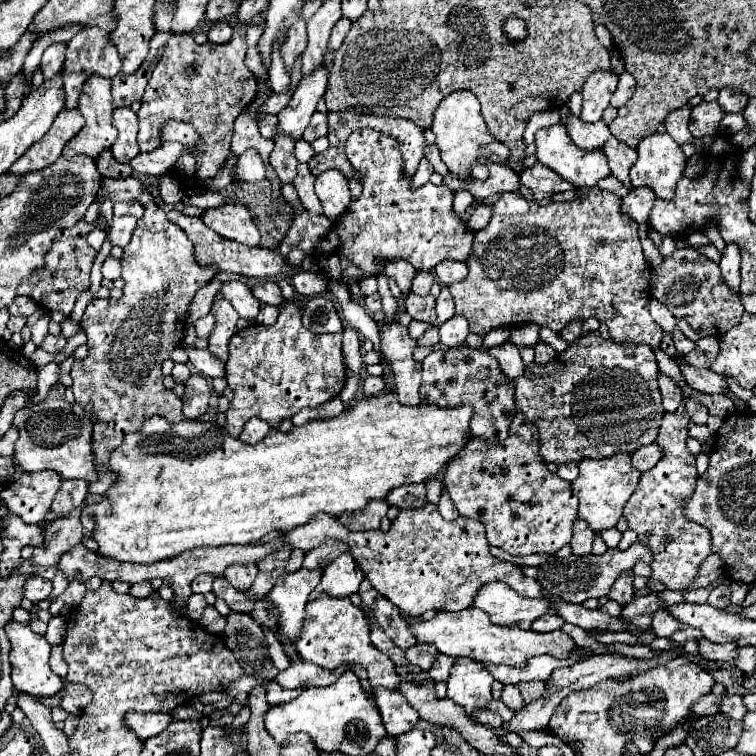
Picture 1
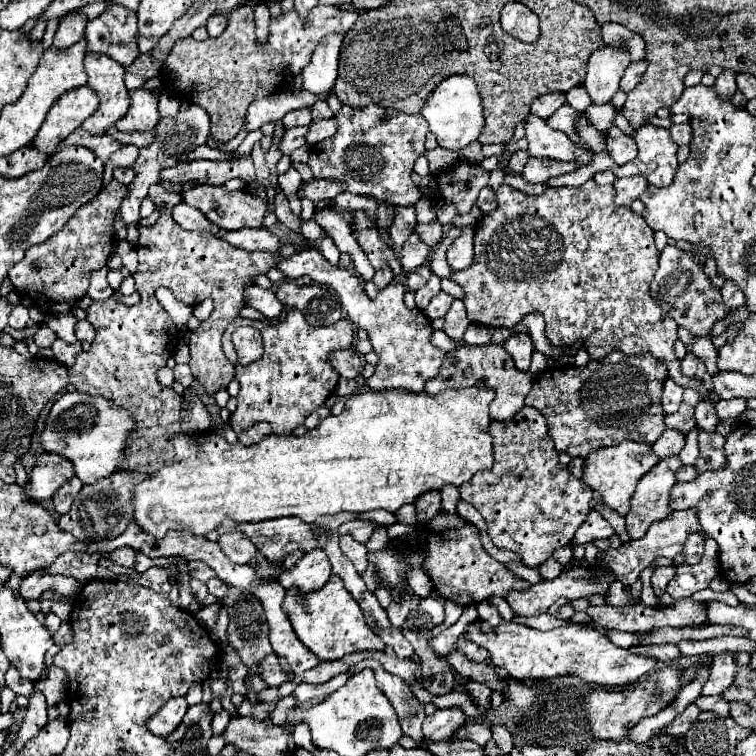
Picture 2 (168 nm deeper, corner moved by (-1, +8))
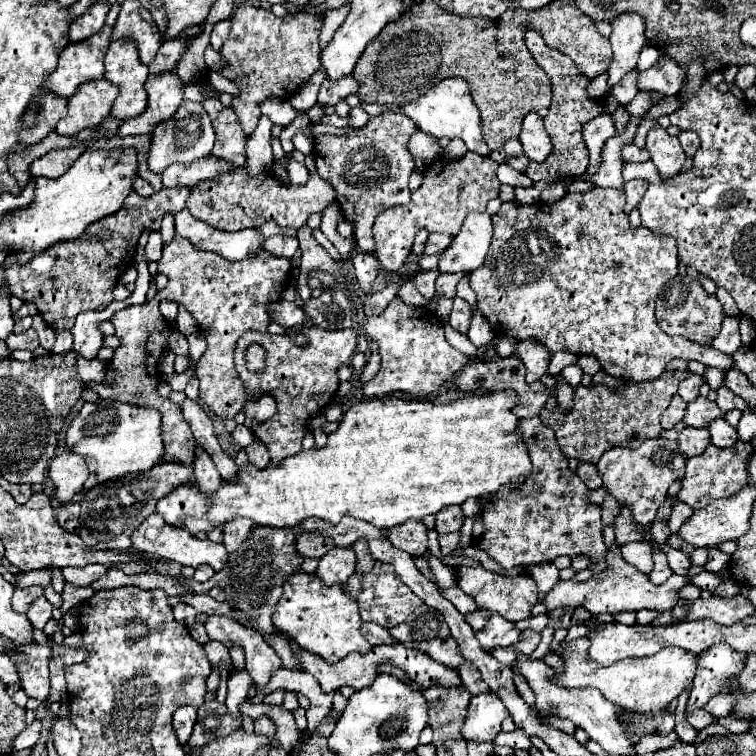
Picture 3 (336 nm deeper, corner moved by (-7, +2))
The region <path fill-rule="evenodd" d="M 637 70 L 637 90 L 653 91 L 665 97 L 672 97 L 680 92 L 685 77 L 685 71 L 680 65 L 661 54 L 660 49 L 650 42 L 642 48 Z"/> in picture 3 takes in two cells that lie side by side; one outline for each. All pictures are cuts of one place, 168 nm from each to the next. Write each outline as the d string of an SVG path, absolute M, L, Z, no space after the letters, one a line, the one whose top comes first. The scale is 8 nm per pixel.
M647 42L642 48L640 62L637 64L637 70L644 71L649 67L652 67L652 64L656 64L656 60L659 59L660 56L660 49L650 42Z
M661 54L656 64L637 75L637 90L653 91L661 96L672 97L680 92L685 71L674 60Z

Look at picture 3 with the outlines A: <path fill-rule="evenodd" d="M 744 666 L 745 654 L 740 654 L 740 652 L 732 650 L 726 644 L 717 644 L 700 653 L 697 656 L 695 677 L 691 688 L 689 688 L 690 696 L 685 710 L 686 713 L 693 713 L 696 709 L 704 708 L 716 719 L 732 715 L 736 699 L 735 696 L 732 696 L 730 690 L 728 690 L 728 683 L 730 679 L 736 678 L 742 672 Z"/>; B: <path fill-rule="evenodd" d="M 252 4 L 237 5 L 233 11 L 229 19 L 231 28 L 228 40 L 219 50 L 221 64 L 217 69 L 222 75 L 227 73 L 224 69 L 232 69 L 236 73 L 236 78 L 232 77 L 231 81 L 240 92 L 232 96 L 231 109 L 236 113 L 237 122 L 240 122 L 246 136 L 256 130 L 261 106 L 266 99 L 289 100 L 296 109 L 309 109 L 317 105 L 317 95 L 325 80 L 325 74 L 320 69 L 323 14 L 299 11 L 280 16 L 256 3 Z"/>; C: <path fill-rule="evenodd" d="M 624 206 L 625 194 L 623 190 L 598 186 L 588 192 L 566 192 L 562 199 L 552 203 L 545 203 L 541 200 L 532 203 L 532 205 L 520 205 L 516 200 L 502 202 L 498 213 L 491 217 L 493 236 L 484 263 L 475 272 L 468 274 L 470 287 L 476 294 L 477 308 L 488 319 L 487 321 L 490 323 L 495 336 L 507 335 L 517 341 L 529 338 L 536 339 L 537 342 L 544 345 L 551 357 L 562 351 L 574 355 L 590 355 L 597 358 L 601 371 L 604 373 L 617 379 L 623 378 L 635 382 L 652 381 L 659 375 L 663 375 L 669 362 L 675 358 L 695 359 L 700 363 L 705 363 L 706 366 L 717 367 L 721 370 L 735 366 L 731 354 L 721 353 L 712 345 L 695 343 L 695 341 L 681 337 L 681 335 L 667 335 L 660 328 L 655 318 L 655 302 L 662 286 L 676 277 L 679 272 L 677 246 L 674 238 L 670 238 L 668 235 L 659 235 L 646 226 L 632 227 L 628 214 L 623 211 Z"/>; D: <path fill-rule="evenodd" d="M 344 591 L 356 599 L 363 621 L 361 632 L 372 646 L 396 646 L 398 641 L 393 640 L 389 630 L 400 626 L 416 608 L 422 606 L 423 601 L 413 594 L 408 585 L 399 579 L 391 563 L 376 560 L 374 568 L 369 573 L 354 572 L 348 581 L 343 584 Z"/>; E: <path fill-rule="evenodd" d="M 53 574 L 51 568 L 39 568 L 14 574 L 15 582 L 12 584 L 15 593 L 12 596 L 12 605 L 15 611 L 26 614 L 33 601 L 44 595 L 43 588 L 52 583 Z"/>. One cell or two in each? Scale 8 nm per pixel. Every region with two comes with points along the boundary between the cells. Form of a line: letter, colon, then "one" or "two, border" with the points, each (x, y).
A: two, border (728, 690), (722, 690), (715, 694), (704, 707)
B: two, border (320, 69), (304, 84), (289, 100)
C: one
D: two, border (363, 622), (373, 621), (389, 629)
E: two, border (42, 588), (39, 585), (33, 585), (15, 590)

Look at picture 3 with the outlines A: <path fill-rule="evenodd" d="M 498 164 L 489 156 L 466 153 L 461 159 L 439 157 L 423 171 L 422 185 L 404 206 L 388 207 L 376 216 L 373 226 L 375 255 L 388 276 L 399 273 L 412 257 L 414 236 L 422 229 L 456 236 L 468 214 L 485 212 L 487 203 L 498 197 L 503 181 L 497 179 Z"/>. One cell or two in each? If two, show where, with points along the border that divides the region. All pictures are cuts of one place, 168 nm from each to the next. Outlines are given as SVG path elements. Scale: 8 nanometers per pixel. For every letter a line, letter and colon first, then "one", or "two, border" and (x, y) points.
A: one

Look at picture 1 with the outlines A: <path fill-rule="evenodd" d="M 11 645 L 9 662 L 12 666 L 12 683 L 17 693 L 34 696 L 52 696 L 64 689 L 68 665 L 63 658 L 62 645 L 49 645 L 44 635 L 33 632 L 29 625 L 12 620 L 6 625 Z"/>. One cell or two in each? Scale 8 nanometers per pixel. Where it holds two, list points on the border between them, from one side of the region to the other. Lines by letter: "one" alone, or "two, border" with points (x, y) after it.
A: two, border (51, 646), (48, 663), (64, 680)

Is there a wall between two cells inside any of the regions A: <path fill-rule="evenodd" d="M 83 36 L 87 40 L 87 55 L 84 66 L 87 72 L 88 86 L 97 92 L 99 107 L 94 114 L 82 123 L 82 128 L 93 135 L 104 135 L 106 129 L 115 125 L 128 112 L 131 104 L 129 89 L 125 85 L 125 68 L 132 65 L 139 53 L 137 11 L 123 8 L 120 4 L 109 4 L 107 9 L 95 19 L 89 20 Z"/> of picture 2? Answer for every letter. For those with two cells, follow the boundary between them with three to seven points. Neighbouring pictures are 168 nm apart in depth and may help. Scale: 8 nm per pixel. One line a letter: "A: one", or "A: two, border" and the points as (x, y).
A: two, border (87, 53), (102, 51), (125, 67)

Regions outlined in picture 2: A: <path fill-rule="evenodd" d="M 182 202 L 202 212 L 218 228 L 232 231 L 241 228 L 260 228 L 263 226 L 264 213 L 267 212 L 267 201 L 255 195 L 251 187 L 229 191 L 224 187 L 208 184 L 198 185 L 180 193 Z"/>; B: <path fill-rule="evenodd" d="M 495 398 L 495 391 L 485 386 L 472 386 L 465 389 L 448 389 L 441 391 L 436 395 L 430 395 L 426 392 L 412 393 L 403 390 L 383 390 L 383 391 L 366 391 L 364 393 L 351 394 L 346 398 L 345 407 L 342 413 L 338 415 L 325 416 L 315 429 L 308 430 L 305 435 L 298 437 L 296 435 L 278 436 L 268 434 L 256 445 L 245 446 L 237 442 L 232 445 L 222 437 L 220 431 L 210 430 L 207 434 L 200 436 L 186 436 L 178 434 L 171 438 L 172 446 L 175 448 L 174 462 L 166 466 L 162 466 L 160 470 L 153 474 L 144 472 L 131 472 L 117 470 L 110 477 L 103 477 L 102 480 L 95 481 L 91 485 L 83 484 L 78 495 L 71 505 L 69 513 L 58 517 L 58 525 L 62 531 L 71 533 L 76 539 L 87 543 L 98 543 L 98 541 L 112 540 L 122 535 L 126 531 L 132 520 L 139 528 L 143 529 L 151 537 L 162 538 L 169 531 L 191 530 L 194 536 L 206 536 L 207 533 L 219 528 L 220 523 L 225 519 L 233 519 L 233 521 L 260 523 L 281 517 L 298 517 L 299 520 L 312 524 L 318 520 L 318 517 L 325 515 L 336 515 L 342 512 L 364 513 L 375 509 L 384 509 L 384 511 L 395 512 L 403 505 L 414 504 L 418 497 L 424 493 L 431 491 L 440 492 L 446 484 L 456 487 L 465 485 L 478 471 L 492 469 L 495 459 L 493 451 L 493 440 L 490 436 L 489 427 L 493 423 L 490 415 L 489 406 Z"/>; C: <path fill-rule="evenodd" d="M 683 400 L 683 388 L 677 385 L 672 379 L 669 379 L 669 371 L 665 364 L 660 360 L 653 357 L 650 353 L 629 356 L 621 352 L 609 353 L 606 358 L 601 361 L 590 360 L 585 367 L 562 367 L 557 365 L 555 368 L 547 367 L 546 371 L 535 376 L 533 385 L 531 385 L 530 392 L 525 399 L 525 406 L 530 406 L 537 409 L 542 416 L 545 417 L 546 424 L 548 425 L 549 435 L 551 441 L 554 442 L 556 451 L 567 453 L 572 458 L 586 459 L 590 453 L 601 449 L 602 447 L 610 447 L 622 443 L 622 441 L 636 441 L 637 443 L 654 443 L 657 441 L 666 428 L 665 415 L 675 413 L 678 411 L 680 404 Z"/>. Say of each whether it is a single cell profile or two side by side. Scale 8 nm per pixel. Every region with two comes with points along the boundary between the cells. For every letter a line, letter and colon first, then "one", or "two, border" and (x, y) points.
A: one
B: two, border (151, 476), (140, 481), (132, 489), (133, 519)
C: two, border (668, 377), (663, 383), (660, 396), (661, 409), (665, 414)

